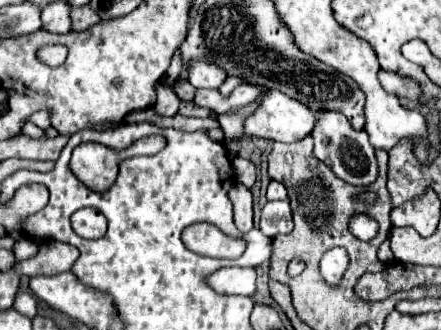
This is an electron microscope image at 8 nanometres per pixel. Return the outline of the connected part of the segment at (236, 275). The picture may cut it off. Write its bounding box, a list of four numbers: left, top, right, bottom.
[206,268,256,296]

